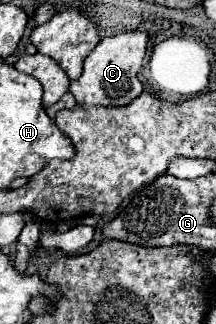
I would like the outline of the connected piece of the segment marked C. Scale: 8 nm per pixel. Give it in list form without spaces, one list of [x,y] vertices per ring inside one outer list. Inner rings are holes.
[[[122,32],[116,36],[108,36],[100,40],[100,44],[86,56],[84,72],[78,80],[70,82],[70,92],[76,96],[82,108],[88,106],[124,106],[130,104],[142,92],[142,82],[138,74],[142,70],[142,62],[146,56],[150,34],[148,32]]]

